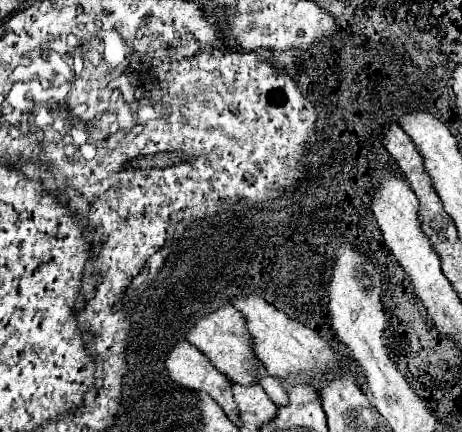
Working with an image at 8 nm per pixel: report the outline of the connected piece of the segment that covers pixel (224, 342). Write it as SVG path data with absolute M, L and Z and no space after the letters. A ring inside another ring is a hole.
M226 305L226 307L216 309L212 315L204 315L204 319L196 319L196 323L188 329L186 337L192 345L196 345L214 363L214 367L224 371L224 375L228 375L228 379L232 379L240 385L260 383L262 389L266 391L266 395L272 399L272 403L276 403L278 407L288 405L286 387L282 385L280 379L270 377L268 371L264 369L262 361L256 357L256 353L252 349L252 335L248 333L248 327L244 323L246 323L244 315L240 311L236 311L232 305Z

